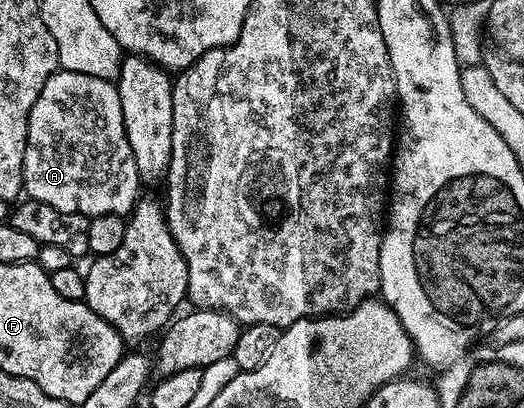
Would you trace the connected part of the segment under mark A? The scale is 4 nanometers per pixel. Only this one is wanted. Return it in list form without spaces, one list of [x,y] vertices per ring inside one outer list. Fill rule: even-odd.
[[[53,72],[44,82],[44,90],[36,98],[32,110],[28,114],[28,134],[26,135],[26,149],[24,150],[24,166],[22,167],[22,187],[25,195],[32,200],[48,202],[48,206],[56,206],[56,210],[65,212],[79,212],[82,216],[99,216],[100,214],[116,214],[129,217],[133,213],[134,205],[140,199],[140,181],[136,170],[136,158],[132,158],[132,146],[128,146],[128,134],[124,134],[124,114],[120,110],[120,94],[117,83],[104,78],[92,78],[88,74],[75,72]]]

